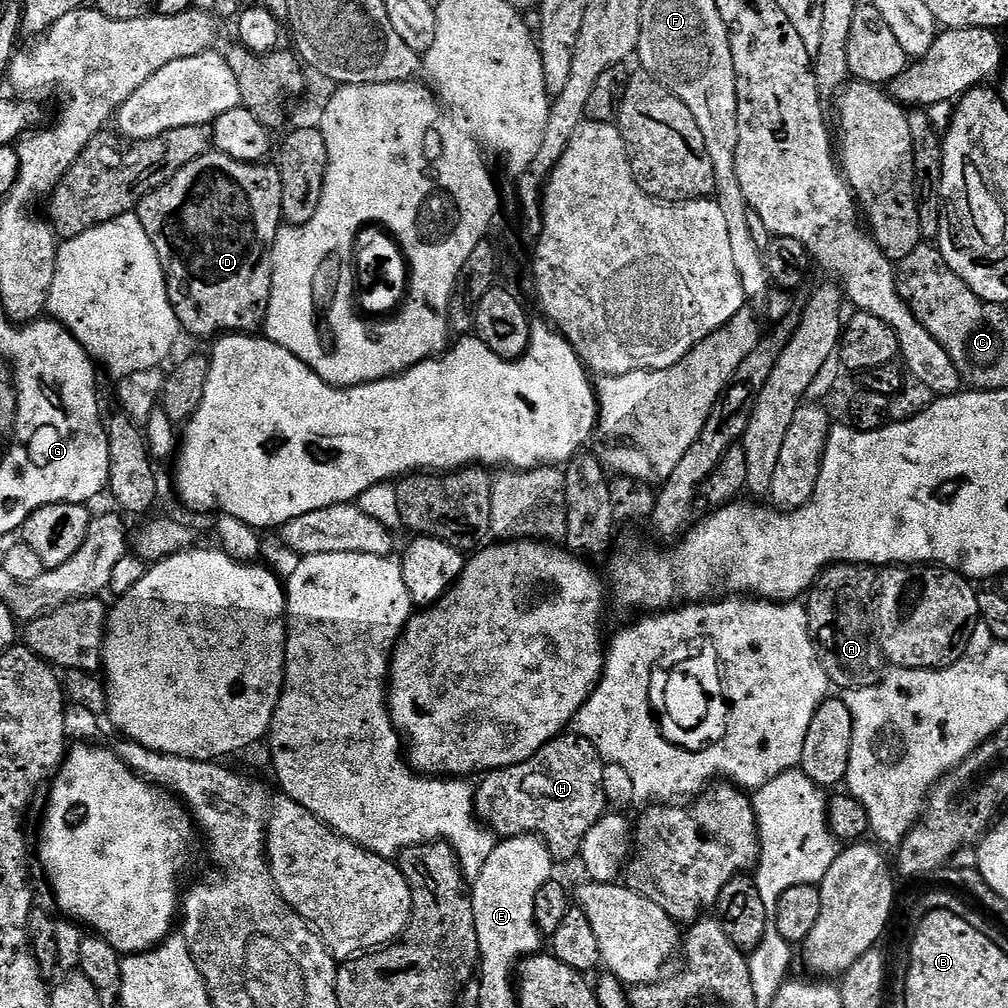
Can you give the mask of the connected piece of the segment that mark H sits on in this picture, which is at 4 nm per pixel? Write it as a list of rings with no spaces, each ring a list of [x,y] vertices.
[[[561,734],[549,744],[543,744],[539,752],[521,764],[512,764],[509,768],[497,768],[489,771],[488,776],[479,785],[475,785],[476,819],[485,828],[492,829],[497,837],[539,836],[550,850],[553,861],[575,861],[580,854],[580,847],[590,834],[590,826],[594,826],[604,817],[608,808],[608,799],[602,786],[605,761],[600,759],[593,741],[587,740],[582,734],[568,736]]]

